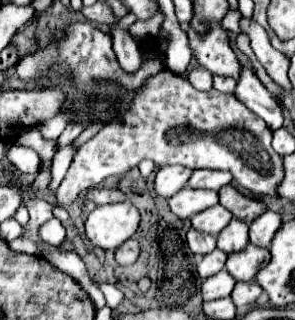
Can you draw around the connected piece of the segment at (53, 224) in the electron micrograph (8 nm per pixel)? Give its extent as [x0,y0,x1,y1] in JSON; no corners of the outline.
[39,219,65,245]

